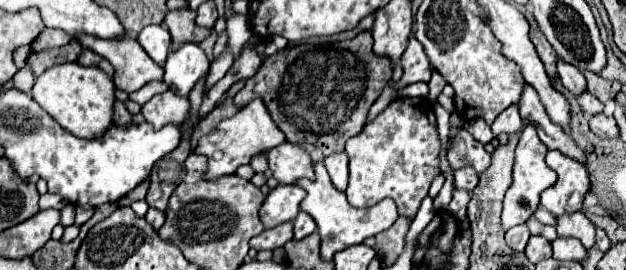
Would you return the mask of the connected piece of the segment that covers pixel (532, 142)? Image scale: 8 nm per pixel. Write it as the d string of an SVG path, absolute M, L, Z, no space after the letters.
M526 125L520 135L518 147L516 147L514 181L504 197L504 211L502 211L502 227L504 229L510 229L514 225L524 223L536 211L536 207L540 203L540 193L556 183L558 175L544 161L546 153L548 153L548 147L538 139L538 131L534 131L534 127L530 127L530 125Z

